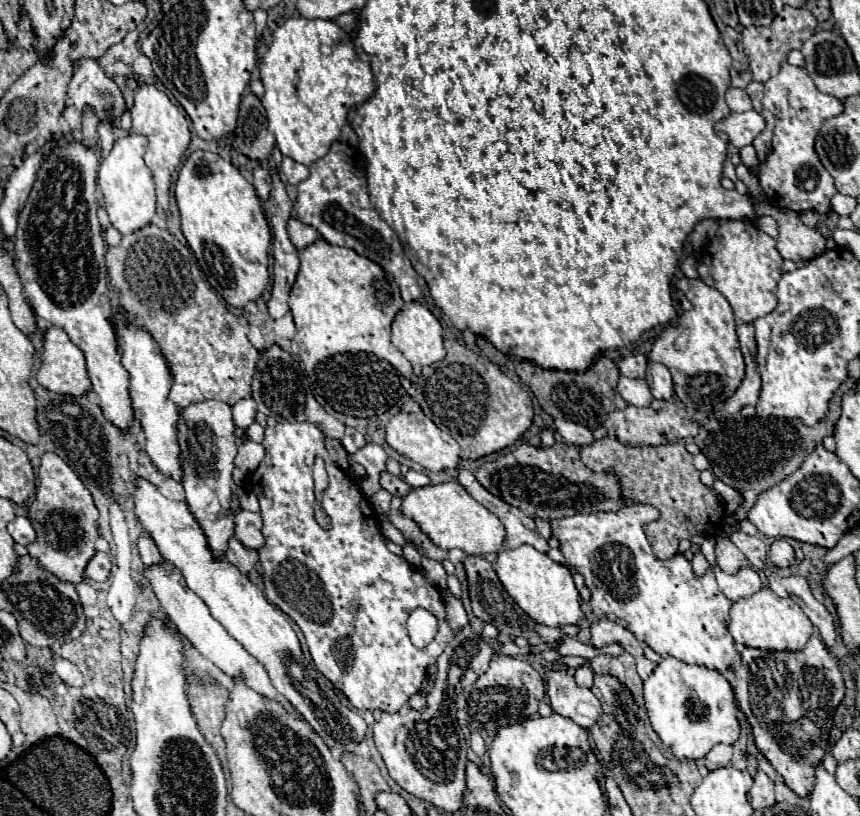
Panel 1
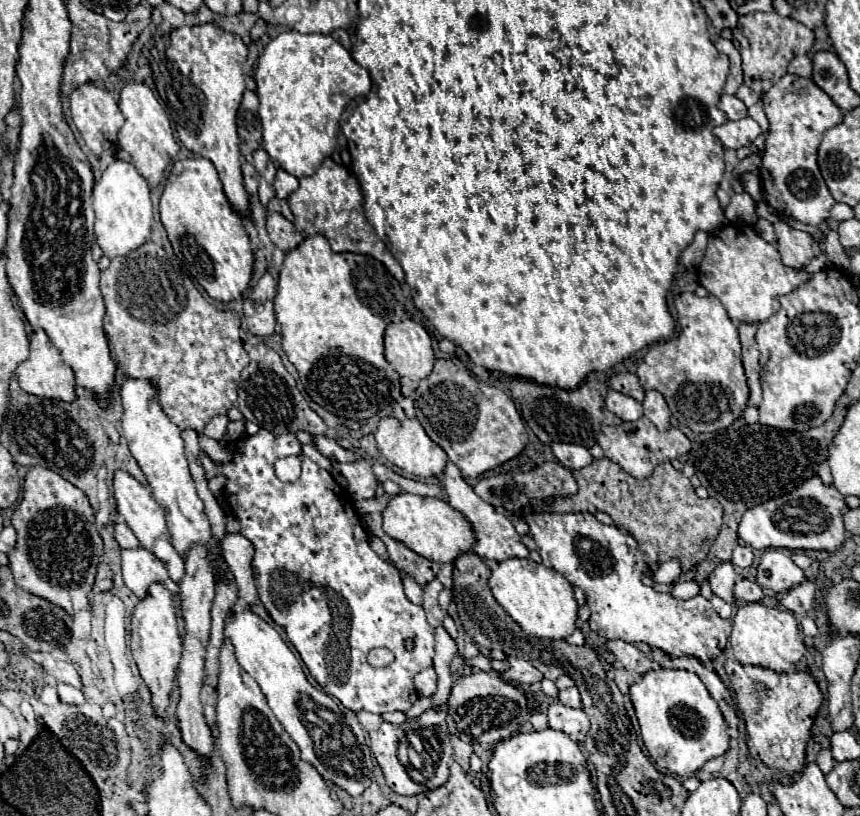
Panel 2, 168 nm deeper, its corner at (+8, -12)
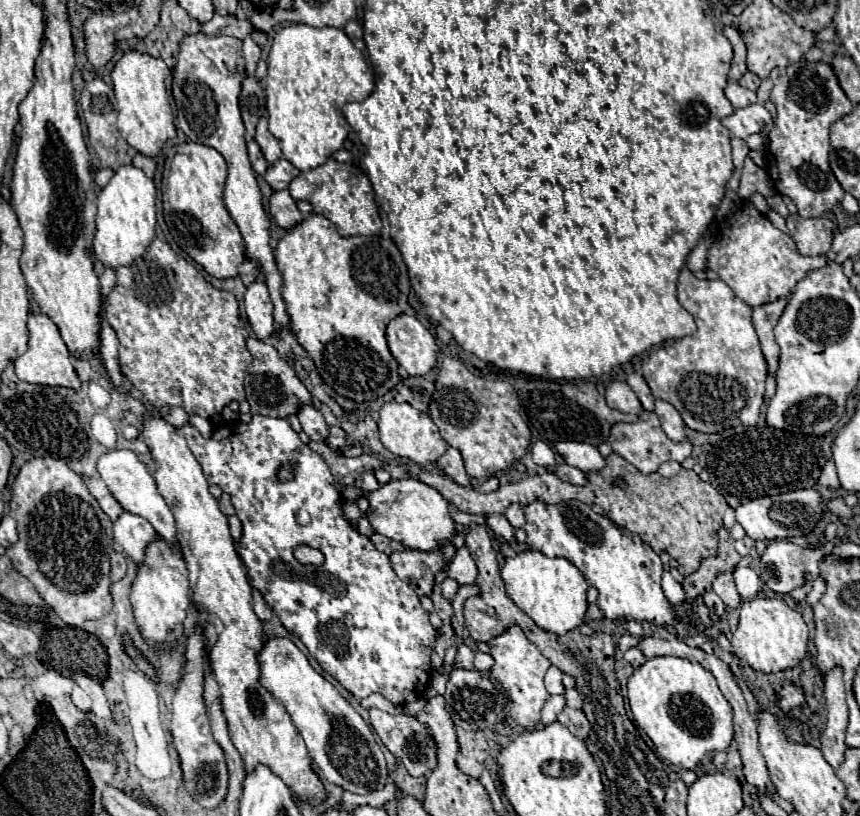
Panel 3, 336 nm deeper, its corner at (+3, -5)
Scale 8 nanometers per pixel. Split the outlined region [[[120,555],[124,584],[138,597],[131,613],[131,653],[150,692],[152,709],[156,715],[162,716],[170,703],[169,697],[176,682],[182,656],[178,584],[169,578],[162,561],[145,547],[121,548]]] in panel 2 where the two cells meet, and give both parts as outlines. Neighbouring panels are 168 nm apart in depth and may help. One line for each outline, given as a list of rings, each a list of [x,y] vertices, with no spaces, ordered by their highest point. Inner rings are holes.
[[[143,546],[135,549],[121,548],[121,568],[124,584],[138,598],[144,597],[147,594],[148,587],[155,581],[160,581],[165,584],[165,587],[171,591],[175,598],[178,596],[178,584],[174,583],[165,565],[160,559],[153,556],[153,553],[145,549]]]
[[[160,581],[151,583],[147,594],[138,598],[131,613],[130,649],[137,663],[140,676],[151,695],[154,713],[165,714],[170,703],[170,694],[178,675],[182,656],[182,632],[179,601]]]

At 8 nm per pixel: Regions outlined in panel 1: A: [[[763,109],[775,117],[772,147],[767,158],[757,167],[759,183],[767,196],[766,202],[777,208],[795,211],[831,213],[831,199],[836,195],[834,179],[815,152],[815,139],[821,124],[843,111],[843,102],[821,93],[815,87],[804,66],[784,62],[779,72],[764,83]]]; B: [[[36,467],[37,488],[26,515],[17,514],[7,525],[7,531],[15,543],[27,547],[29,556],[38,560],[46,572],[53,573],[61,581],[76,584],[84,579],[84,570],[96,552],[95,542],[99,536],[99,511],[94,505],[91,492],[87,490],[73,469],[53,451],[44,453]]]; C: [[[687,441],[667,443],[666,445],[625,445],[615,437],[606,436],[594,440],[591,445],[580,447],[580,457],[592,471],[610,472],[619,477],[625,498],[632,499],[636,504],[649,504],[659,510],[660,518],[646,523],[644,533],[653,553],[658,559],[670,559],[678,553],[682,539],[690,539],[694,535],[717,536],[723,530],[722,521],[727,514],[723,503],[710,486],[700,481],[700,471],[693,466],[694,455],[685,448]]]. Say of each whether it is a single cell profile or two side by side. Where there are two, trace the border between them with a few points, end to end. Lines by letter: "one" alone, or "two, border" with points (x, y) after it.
A: one
B: two, border (27, 514), (36, 536), (26, 546)
C: one

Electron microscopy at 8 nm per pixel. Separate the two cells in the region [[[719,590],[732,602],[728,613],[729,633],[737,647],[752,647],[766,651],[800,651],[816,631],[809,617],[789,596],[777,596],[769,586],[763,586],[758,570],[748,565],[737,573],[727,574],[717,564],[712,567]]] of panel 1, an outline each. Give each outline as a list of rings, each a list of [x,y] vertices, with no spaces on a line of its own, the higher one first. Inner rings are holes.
[[[715,564],[712,571],[714,571],[719,590],[731,602],[749,597],[764,587],[757,574],[758,570],[750,565],[741,567],[737,573],[727,574]]]
[[[769,586],[749,597],[732,602],[728,613],[729,633],[737,647],[752,647],[766,651],[800,651],[816,631],[809,617],[789,596],[777,596]]]

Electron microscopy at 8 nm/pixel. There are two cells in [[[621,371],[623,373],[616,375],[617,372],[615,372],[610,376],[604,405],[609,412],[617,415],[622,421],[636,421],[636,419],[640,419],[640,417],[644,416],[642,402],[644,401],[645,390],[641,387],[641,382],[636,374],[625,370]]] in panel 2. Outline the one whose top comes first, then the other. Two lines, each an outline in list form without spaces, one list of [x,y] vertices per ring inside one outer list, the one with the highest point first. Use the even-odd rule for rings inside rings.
[[[625,370],[621,371],[623,373],[616,375],[617,372],[615,372],[610,376],[608,387],[615,391],[619,391],[619,393],[629,395],[629,397],[633,397],[638,403],[642,403],[644,401],[645,390],[641,387],[639,378],[637,378],[636,374]]]
[[[607,387],[604,405],[609,412],[617,415],[622,421],[636,421],[644,416],[642,403],[609,387]]]

